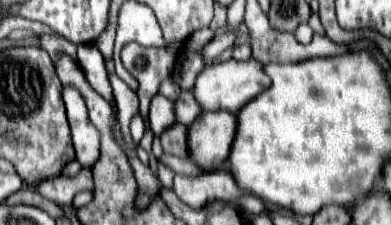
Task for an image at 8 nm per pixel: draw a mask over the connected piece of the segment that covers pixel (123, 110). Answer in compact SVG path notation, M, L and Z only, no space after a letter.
M111 73L109 79L111 79L115 99L117 99L117 117L119 117L123 141L125 141L127 149L137 149L130 133L131 117L137 113L137 105L139 105L137 93L133 89L129 89L129 85L125 81L121 81L115 73Z

